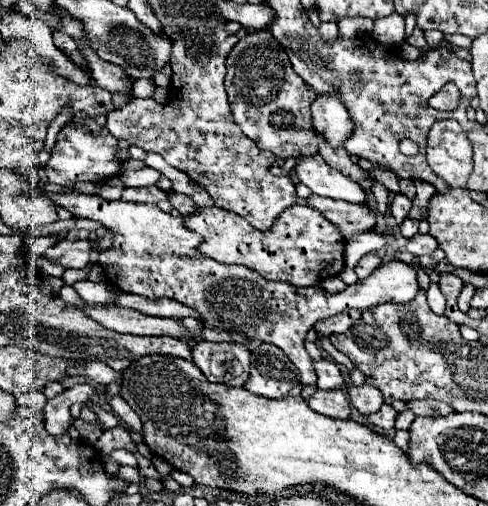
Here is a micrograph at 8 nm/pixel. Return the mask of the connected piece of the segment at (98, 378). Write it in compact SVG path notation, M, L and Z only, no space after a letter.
M87 362L87 366L85 368L69 368L67 370L71 376L87 376L89 380L93 380L93 382L97 382L97 384L111 384L111 382L121 382L121 372L115 372L115 370L111 370L105 362Z

